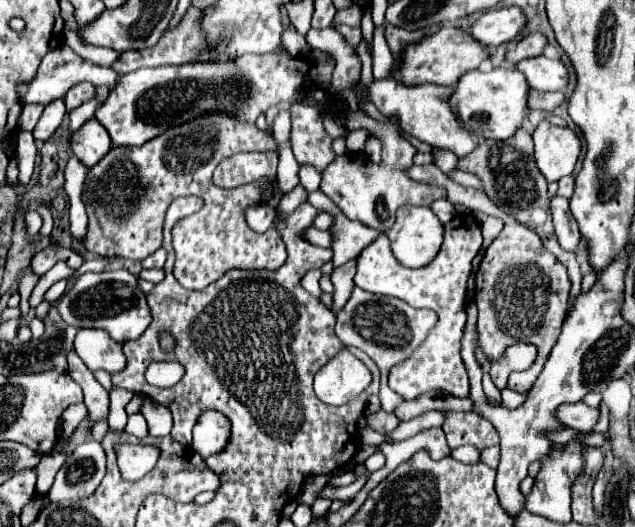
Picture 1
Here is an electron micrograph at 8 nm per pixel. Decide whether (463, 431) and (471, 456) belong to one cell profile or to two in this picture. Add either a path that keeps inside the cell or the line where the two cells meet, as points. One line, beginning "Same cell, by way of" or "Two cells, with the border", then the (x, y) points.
Two cells, with the border (451, 451), (453, 451), (454, 449), (458, 449), (458, 447), (474, 446), (481, 452)

